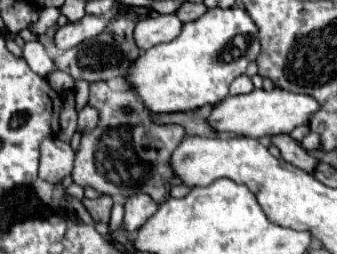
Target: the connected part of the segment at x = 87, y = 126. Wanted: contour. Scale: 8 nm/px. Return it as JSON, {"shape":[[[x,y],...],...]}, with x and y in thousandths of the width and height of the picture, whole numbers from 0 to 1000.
{"shape":[[[249,417],[231,441],[231,520],[273,520],[291,488],[291,441],[273,417]]]}

